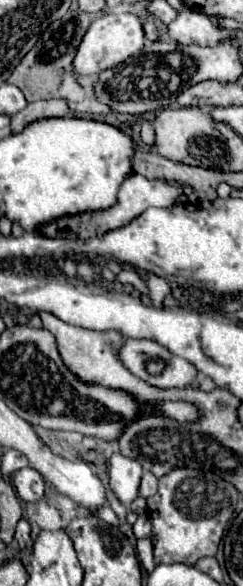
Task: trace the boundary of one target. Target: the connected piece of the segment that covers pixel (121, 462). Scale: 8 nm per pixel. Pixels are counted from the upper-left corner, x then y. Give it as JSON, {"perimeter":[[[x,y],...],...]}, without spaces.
{"perimeter":[[[114,452],[110,458],[110,486],[114,494],[120,498],[120,502],[128,508],[130,502],[138,496],[140,478],[144,474],[142,464],[136,458],[124,456],[120,452]]]}

